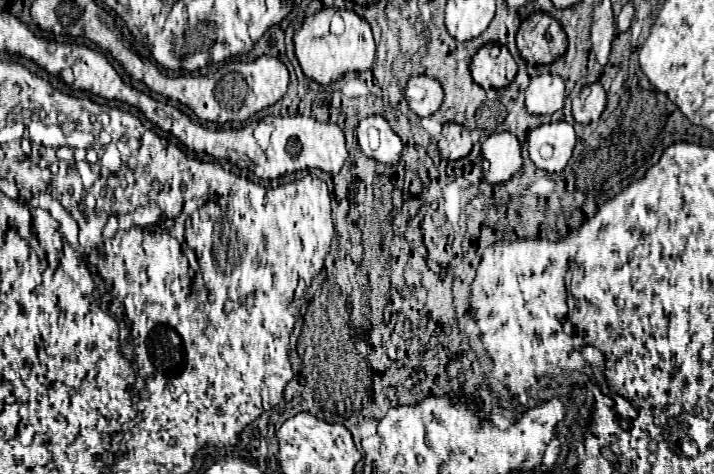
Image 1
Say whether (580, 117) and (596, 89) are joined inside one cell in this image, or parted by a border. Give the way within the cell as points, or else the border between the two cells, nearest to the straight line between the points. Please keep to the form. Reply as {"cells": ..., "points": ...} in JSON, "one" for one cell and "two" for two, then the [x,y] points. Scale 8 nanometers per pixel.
{"cells":"one","points":[[581,116]]}

